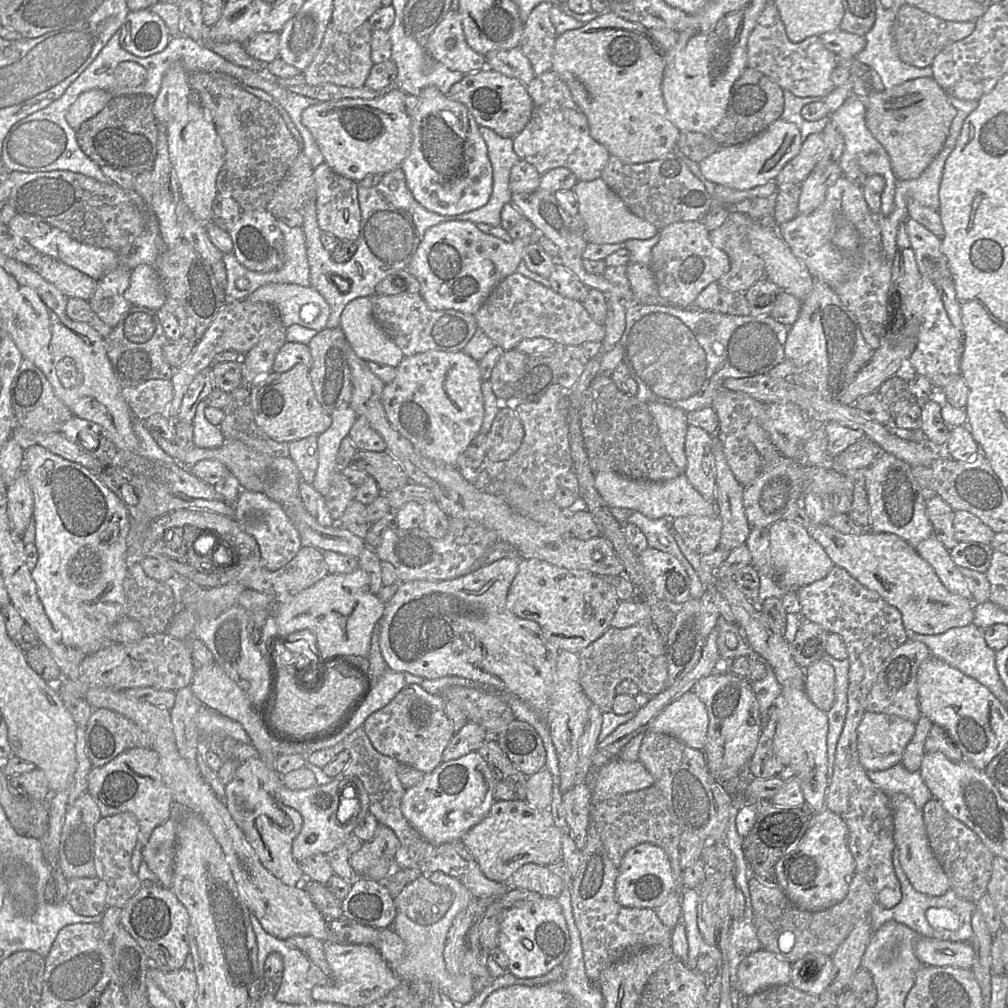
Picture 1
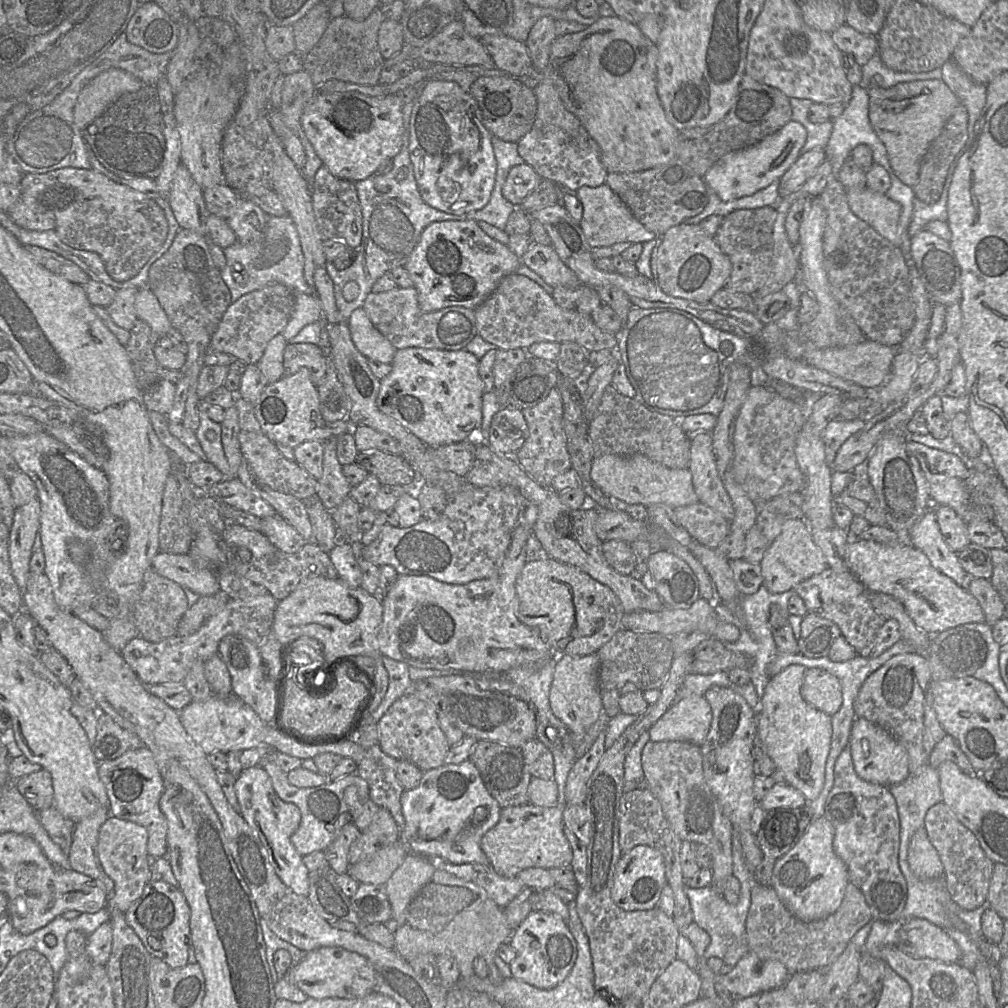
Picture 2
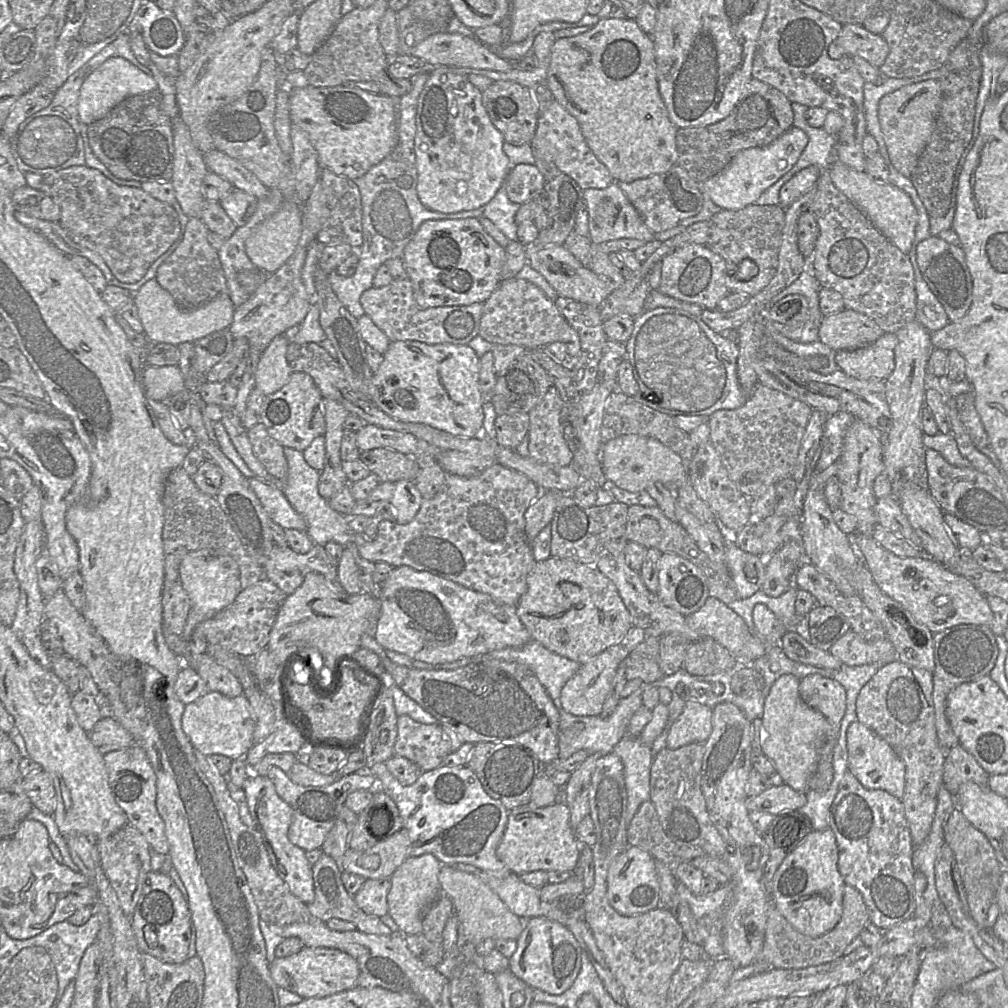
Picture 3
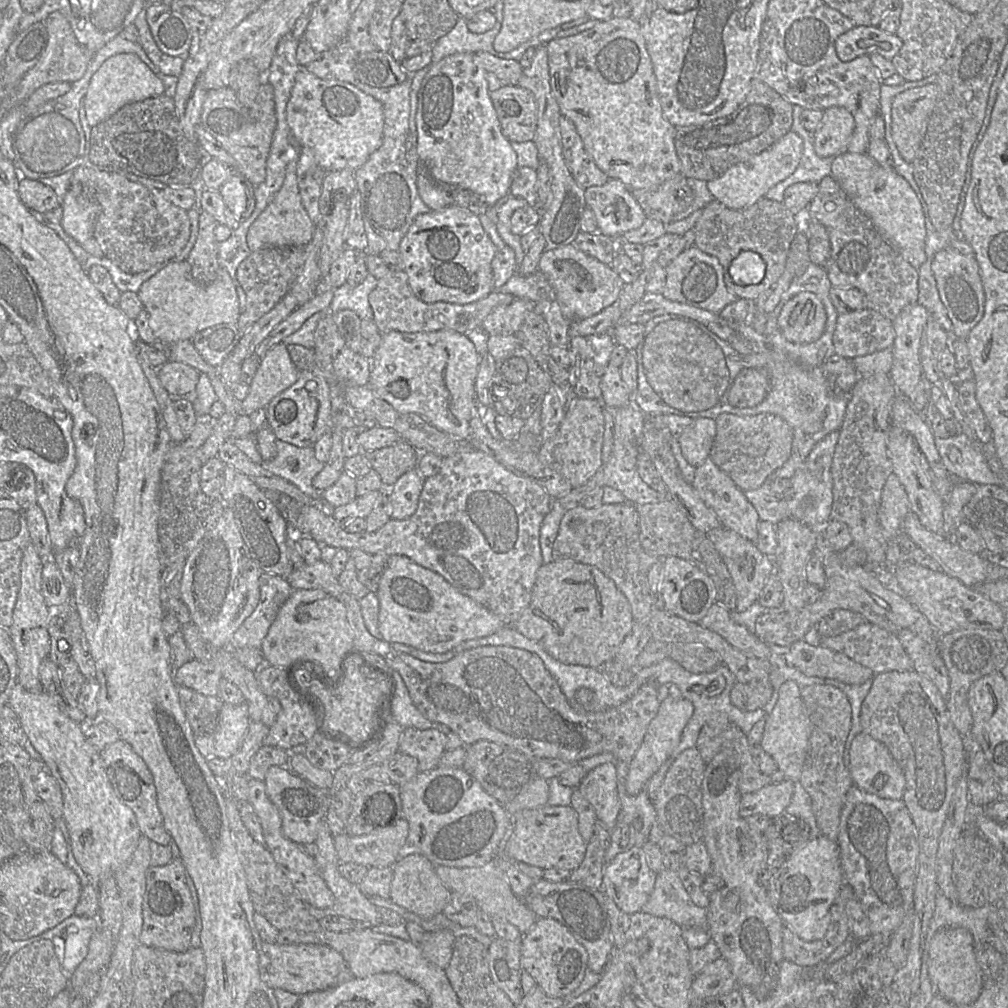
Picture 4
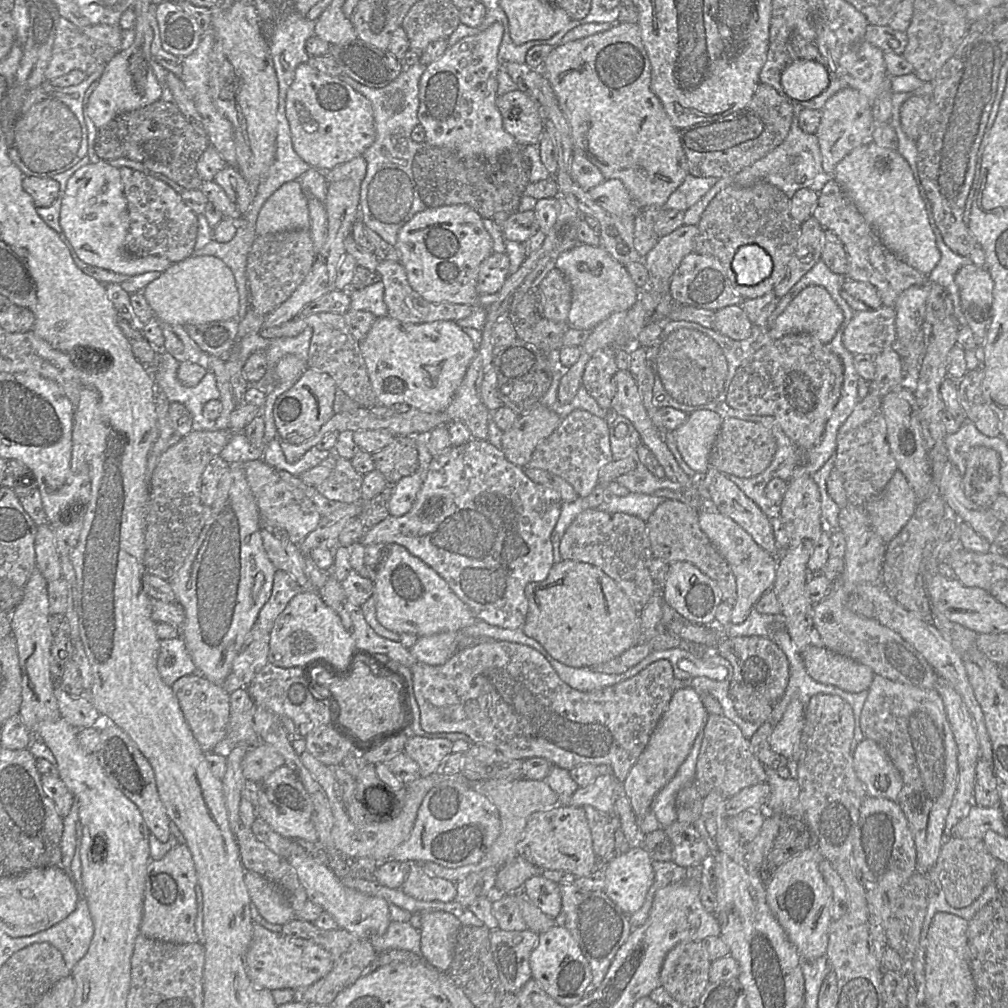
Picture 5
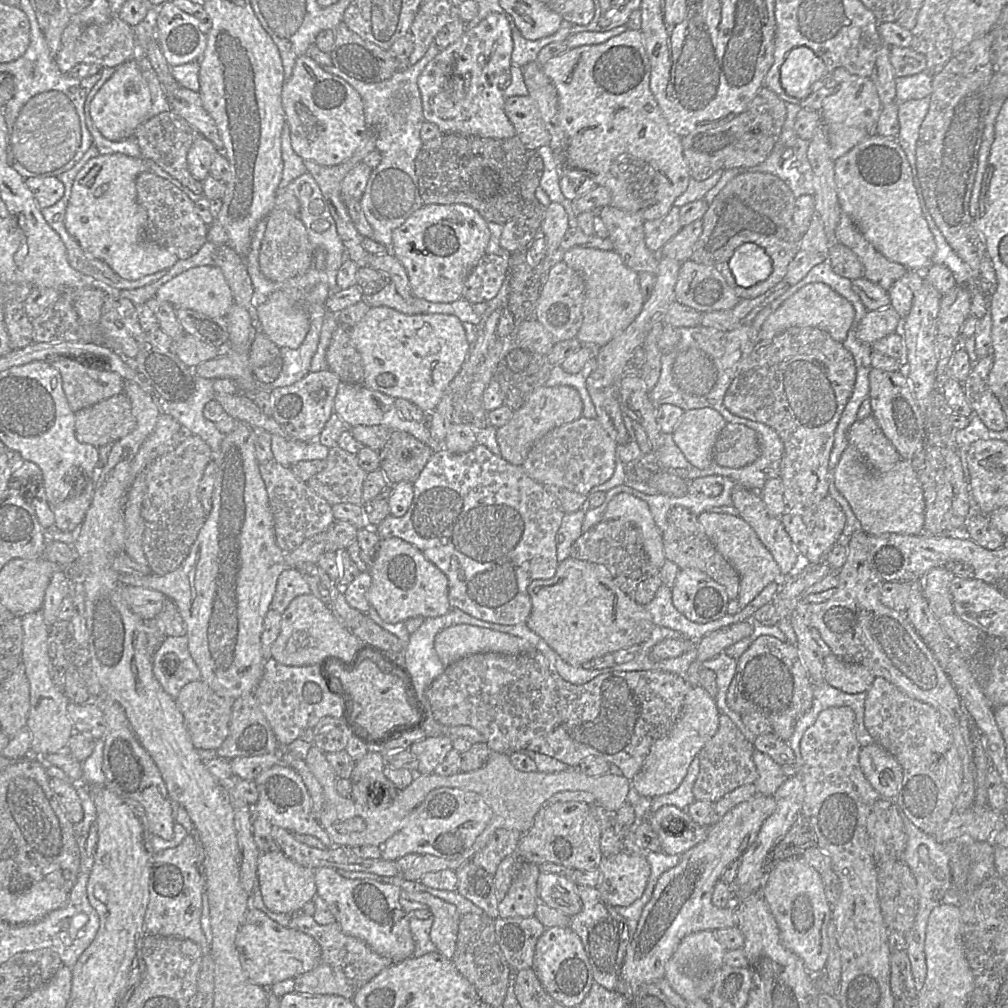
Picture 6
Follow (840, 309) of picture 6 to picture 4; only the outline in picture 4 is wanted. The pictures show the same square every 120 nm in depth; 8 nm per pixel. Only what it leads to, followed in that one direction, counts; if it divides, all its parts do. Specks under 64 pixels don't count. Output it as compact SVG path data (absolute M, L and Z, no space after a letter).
M803 291L786 302L777 317L785 338L796 343L810 343L820 338L827 315L823 303L812 292Z

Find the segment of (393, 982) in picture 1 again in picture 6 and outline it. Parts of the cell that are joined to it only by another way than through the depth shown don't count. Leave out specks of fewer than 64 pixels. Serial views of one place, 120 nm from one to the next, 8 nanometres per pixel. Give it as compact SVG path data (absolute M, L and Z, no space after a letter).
M250 907L236 936L236 948L242 968L255 984L269 988L275 983L313 970L320 961L321 948L309 935L281 926L264 912Z

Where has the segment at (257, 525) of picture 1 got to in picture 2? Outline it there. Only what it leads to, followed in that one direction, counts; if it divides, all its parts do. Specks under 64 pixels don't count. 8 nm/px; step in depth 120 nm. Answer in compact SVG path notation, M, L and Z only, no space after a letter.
M278 514L261 519L261 532L277 549L287 554L298 552L307 543L300 533Z

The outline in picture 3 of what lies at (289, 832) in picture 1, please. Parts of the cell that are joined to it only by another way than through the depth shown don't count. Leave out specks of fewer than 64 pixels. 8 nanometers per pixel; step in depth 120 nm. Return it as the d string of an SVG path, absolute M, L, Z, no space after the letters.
M251 772L242 789L246 795L250 814L262 834L272 865L287 883L293 895L306 904L313 902L315 891L312 866L306 858L305 851L294 845L288 838L288 829L292 821L291 807L278 796L274 784L267 776Z

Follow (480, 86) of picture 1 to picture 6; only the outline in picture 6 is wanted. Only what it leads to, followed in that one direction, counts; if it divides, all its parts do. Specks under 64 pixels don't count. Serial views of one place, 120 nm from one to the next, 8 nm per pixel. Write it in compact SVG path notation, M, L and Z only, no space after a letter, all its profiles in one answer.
M528 96L507 98L504 111L515 129L515 136L531 150L550 144L550 134L535 101Z

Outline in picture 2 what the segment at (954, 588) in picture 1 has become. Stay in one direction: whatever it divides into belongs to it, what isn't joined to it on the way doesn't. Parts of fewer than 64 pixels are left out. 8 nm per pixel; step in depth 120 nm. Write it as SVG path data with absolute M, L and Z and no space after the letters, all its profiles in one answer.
M932 507L924 513L907 534L902 535L912 546L928 557L935 569L951 578L957 585L967 588L970 576L962 568L957 553L946 544Z

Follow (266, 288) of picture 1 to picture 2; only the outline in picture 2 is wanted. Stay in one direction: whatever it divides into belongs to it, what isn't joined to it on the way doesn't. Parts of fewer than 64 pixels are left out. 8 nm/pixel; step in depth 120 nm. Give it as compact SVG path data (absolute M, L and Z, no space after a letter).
M294 292L295 305L291 319L283 331L284 337L290 341L305 326L322 320L322 307L315 294Z

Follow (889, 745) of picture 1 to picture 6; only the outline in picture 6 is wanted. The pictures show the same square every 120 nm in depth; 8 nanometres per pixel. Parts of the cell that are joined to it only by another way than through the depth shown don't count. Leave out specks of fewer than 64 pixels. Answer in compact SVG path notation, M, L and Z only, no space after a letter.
M873 743L861 747L859 765L880 798L895 800L902 785L903 771L893 755Z

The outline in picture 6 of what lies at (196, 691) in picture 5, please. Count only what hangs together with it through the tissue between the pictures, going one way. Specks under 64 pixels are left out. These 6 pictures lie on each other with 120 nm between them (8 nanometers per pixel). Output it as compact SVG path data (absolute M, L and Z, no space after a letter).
M202 679L186 684L175 700L194 747L217 750L229 734L232 700L216 694Z

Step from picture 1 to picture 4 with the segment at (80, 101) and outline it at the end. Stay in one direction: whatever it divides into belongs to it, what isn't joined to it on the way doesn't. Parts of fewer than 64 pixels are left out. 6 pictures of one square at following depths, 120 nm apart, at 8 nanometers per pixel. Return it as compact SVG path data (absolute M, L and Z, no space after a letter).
M120 53L108 58L93 74L84 97L88 124L92 127L108 119L123 106L164 94L162 80L136 54Z

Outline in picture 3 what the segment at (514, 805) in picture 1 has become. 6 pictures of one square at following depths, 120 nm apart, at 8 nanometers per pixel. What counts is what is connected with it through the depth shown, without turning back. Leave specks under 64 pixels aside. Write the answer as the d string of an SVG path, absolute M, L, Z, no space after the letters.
M529 803L508 812L507 825L496 855L517 875L538 870L573 872L579 862L580 850L581 844L570 824L570 810L565 803L545 807Z

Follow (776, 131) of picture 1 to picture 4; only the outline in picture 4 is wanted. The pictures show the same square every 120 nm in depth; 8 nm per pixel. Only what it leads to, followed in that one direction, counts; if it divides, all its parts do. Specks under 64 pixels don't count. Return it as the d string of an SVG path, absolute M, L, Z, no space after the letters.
M789 131L769 148L731 166L720 177L706 181L714 199L730 209L745 209L764 197L767 190L786 179L797 168L802 155L801 137Z

